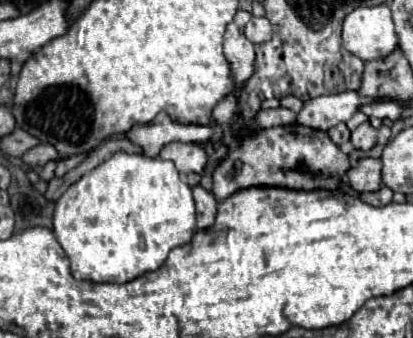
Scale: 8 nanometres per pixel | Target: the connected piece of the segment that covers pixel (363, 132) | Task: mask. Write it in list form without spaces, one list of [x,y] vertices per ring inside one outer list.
[[[363,122],[351,132],[351,142],[359,150],[371,150],[377,144],[377,130],[369,122]]]

